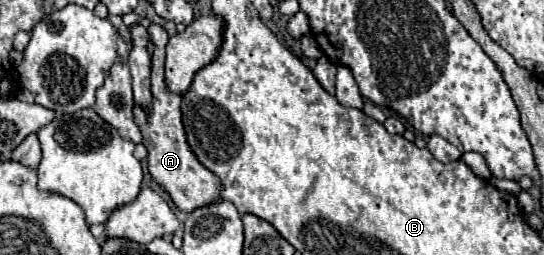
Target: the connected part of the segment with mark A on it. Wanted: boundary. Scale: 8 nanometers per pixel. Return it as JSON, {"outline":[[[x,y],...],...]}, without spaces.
{"outline":[[[151,23],[151,27],[147,29],[153,43],[157,45],[155,53],[153,53],[153,71],[151,71],[151,93],[153,93],[153,103],[151,103],[151,109],[149,113],[141,113],[141,109],[133,109],[135,113],[135,123],[139,125],[141,133],[143,133],[143,145],[147,147],[149,155],[147,155],[147,161],[149,161],[149,173],[153,175],[153,179],[163,185],[167,189],[167,193],[171,195],[173,203],[189,213],[197,207],[203,207],[203,205],[209,205],[213,201],[219,199],[219,189],[221,189],[221,183],[219,179],[209,171],[205,169],[197,157],[193,157],[187,141],[185,141],[185,131],[183,131],[183,125],[181,125],[181,95],[175,95],[175,93],[169,93],[165,89],[165,81],[163,81],[163,61],[165,61],[165,45],[167,45],[167,31],[161,27],[161,25],[155,25]]]}

